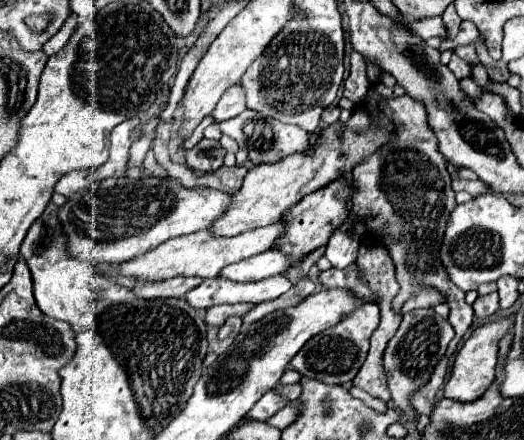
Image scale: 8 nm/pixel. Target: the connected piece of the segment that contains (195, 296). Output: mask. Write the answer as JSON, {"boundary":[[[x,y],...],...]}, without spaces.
{"boundary":[[[276,275],[256,283],[230,283],[228,279],[204,279],[202,285],[186,293],[186,301],[196,309],[206,309],[222,303],[262,303],[280,297],[292,289],[292,283],[286,275]]]}

